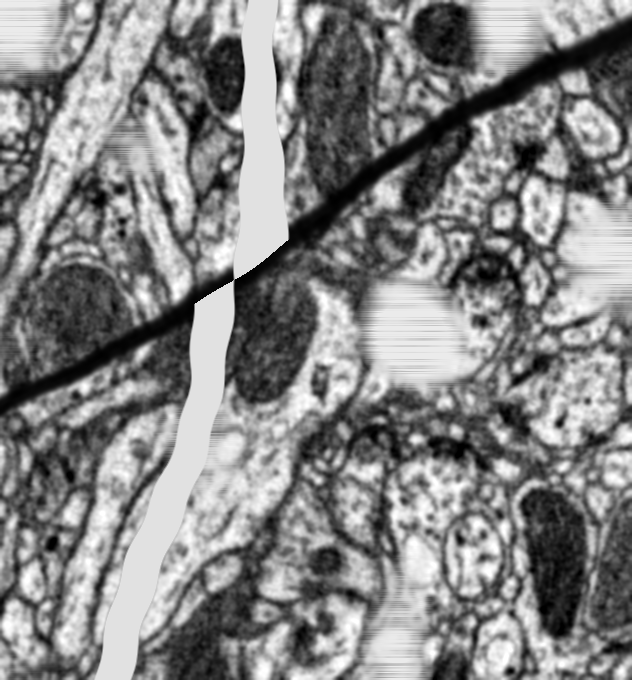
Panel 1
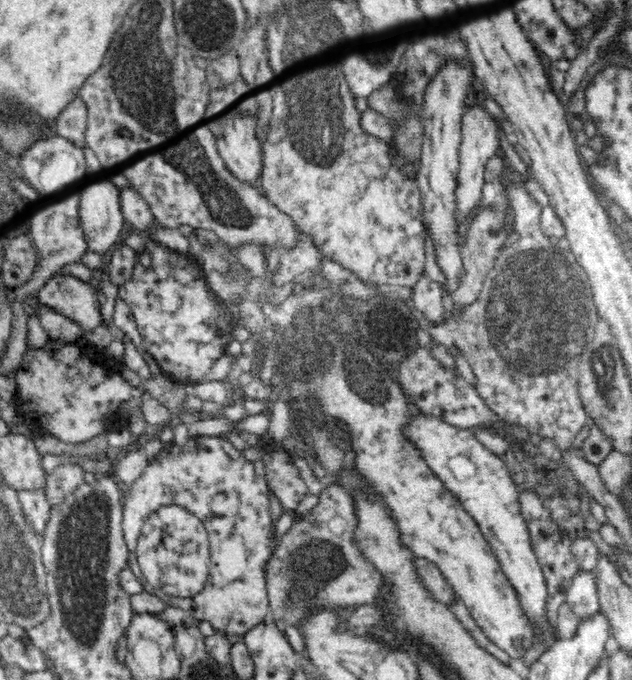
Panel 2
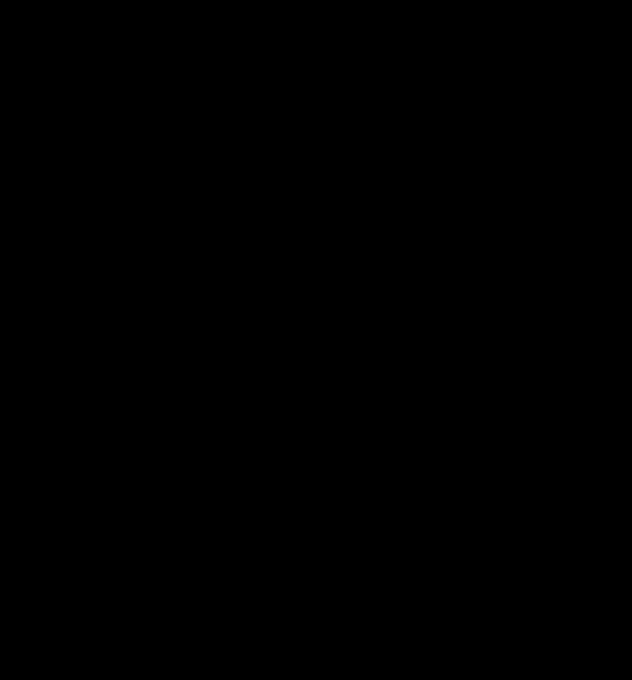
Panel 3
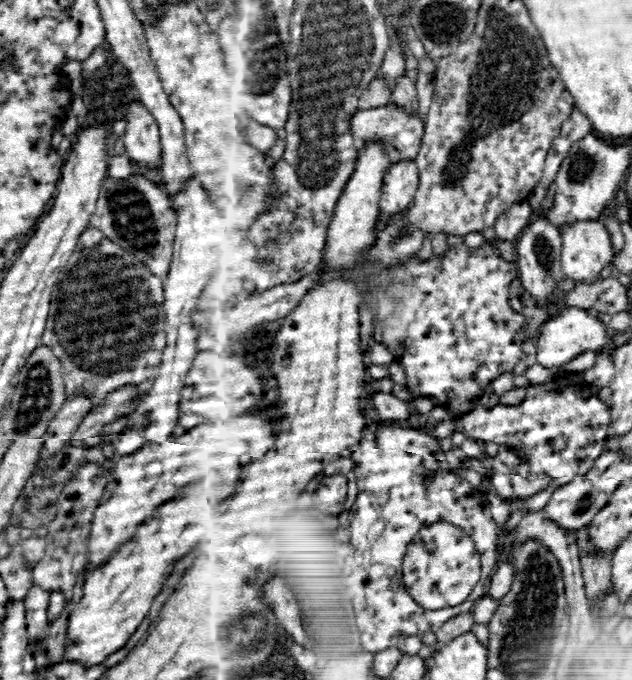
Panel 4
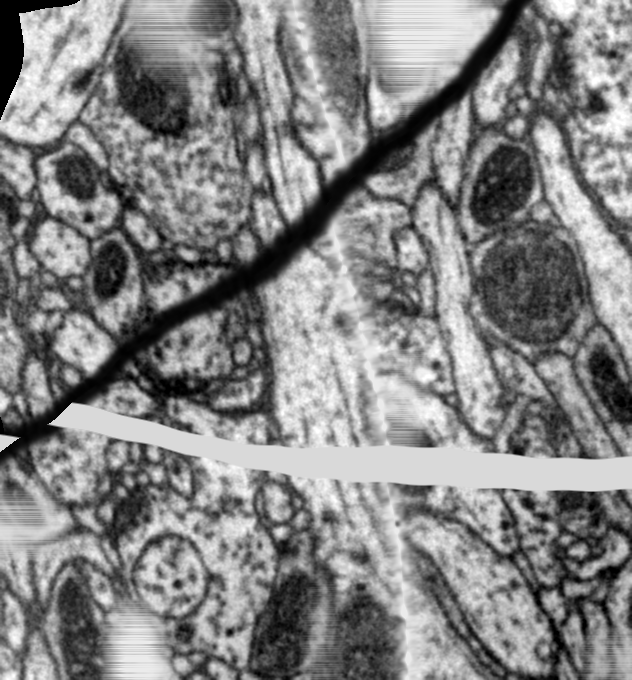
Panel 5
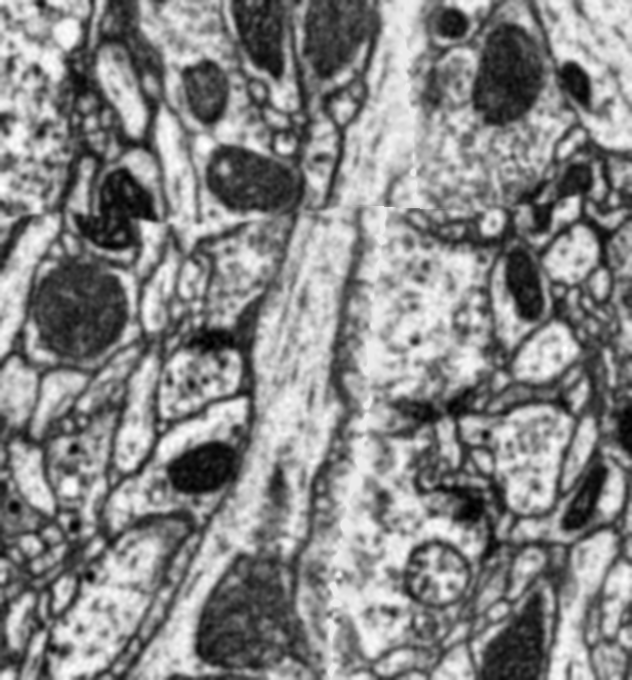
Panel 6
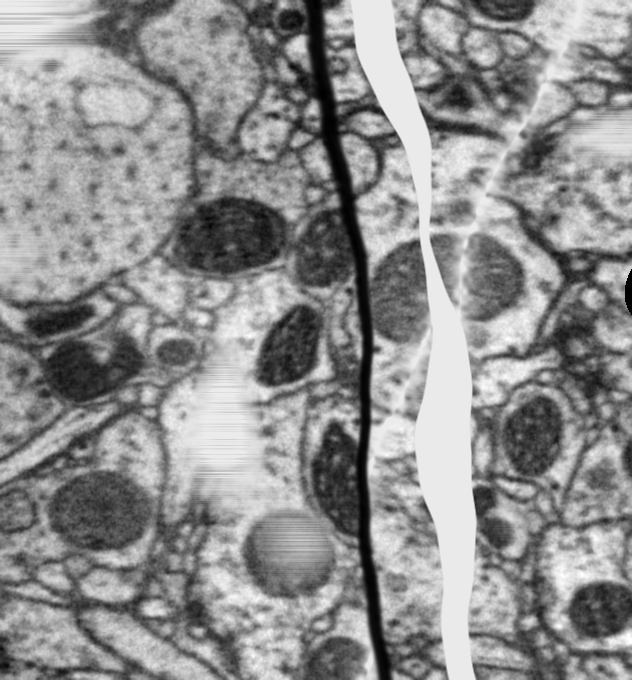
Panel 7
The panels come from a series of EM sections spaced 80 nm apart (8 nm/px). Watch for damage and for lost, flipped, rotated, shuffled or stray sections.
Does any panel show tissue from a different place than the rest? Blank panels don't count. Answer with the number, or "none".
7

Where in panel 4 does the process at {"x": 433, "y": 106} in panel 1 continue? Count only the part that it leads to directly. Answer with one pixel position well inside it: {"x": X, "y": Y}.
{"x": 391, "y": 124}

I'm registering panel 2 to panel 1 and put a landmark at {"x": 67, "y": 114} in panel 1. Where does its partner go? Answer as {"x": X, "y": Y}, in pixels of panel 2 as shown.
{"x": 544, "y": 95}

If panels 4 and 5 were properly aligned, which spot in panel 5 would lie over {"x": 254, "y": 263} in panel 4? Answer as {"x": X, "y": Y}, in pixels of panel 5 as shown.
{"x": 367, "y": 218}

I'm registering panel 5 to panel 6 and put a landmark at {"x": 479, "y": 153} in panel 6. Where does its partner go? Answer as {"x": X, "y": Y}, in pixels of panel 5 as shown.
{"x": 181, "y": 161}

